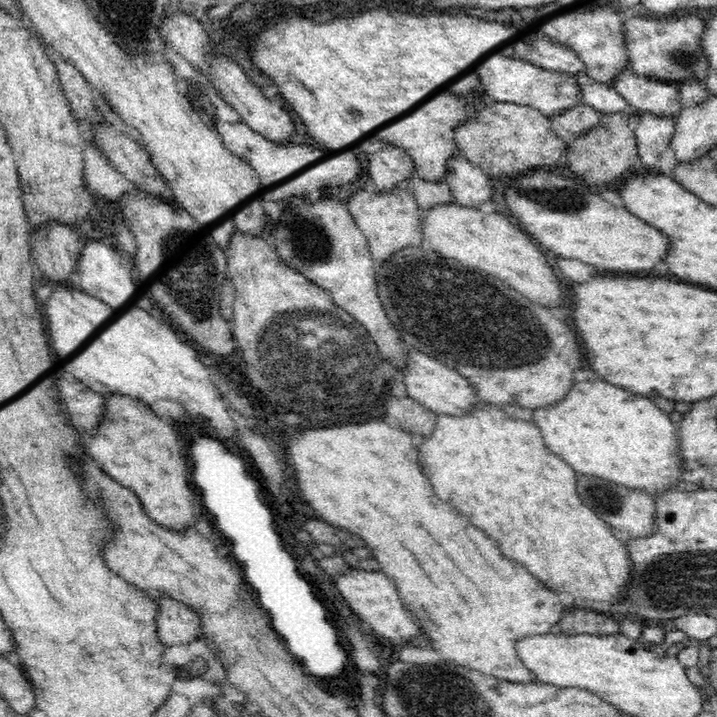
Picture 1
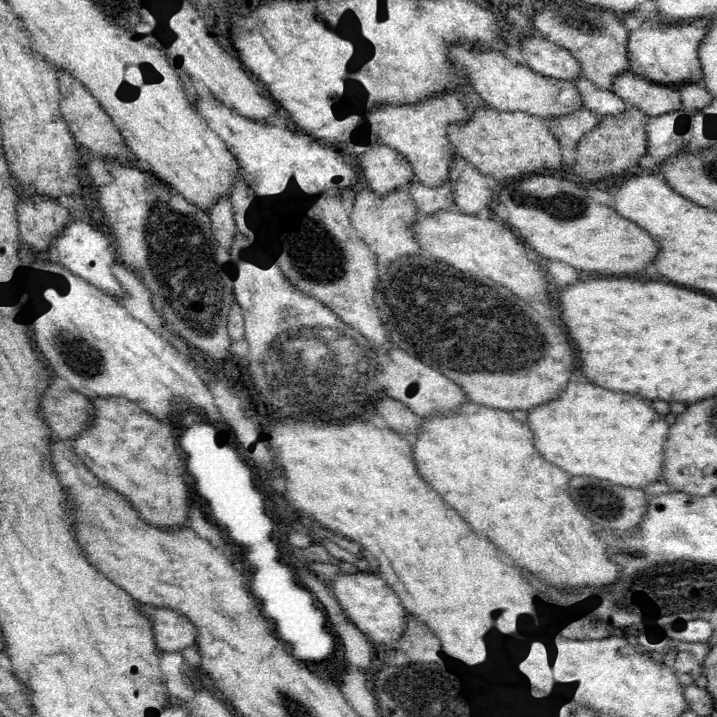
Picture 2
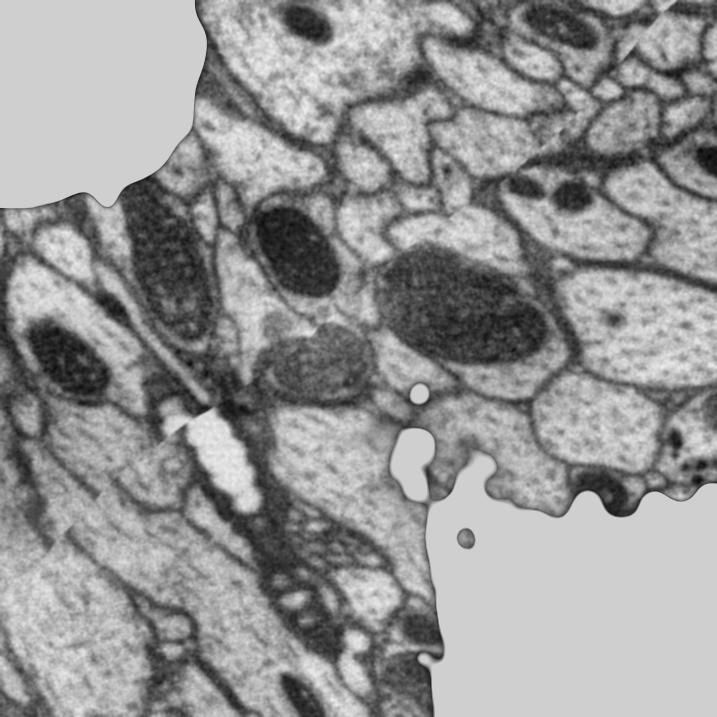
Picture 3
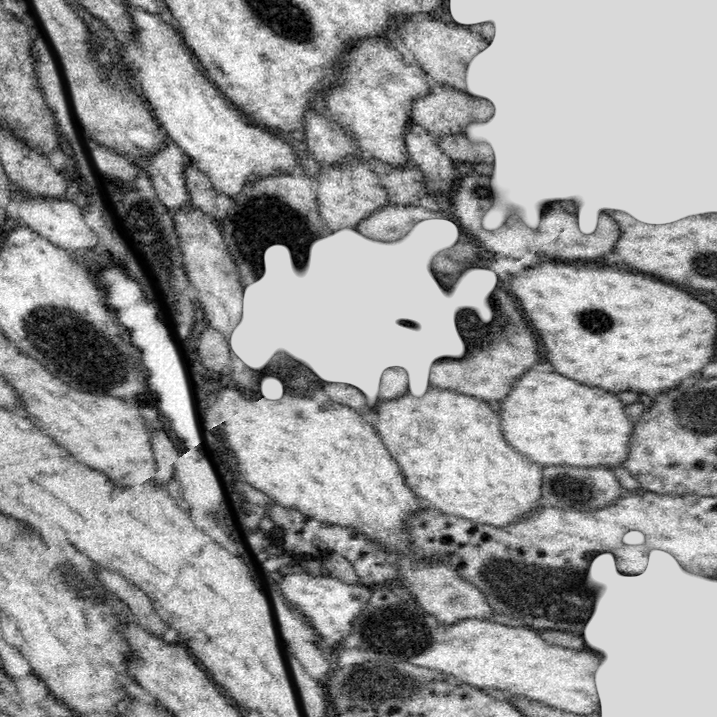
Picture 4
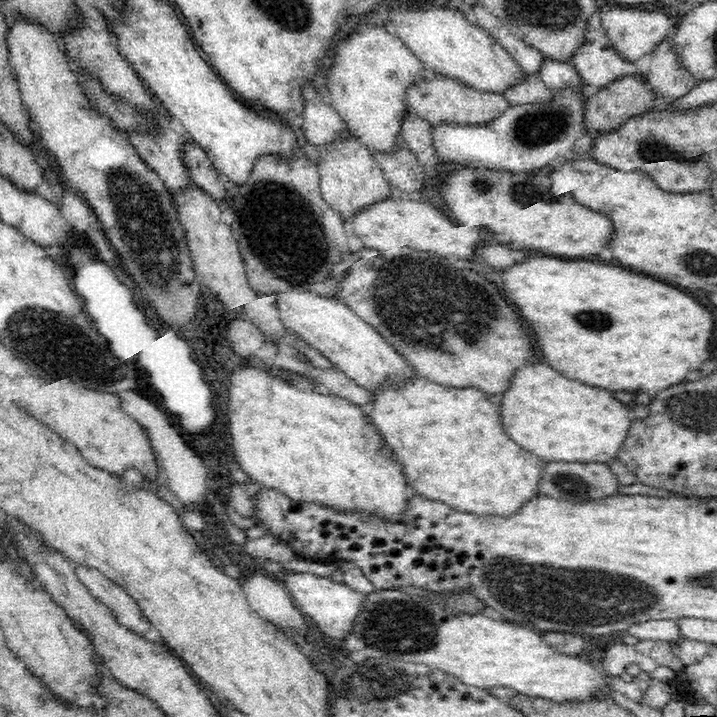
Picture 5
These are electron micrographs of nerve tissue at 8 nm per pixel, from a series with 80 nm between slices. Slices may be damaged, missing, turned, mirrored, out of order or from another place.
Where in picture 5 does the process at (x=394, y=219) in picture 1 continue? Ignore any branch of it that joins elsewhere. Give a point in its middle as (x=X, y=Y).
(x=350, y=177)

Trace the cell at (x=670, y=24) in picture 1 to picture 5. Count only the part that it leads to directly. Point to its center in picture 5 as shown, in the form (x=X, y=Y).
(x=634, y=33)

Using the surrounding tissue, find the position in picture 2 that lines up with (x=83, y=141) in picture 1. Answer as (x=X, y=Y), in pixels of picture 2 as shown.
(x=76, y=131)

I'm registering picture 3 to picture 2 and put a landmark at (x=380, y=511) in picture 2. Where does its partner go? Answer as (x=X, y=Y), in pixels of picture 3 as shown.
(x=389, y=503)

